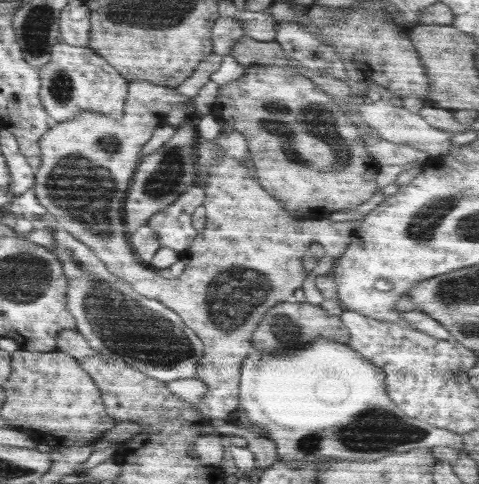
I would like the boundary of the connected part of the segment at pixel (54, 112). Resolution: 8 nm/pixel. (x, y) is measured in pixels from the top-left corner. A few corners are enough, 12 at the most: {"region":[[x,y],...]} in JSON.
{"region":[[61,40],[38,68],[56,122],[82,112],[120,118],[129,82]]}

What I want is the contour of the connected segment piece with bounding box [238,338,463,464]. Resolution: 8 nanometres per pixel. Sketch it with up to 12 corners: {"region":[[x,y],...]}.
{"region":[[348,344],[253,348],[239,405],[276,462],[462,436],[412,420]]}

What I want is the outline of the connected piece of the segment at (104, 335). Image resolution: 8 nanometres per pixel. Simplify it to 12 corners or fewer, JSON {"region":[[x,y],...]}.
{"region":[[51,219],[75,330],[164,383],[204,346]]}

